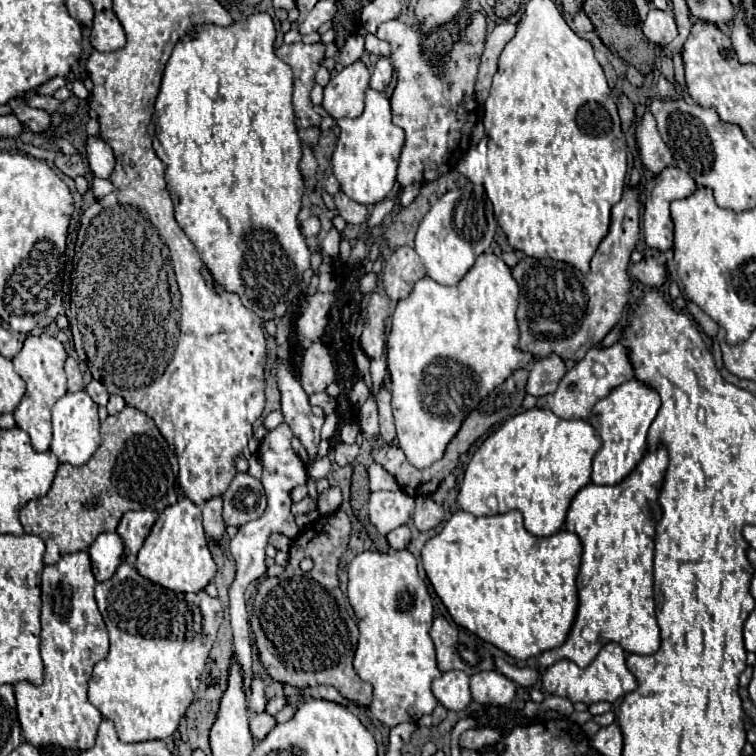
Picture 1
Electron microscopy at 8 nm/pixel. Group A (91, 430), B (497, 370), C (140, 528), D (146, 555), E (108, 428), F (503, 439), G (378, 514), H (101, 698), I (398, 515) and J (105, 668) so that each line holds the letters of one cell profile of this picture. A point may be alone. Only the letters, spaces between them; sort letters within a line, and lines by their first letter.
A
B
C
D
E
F
G I
H J

